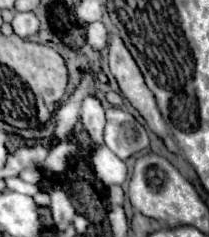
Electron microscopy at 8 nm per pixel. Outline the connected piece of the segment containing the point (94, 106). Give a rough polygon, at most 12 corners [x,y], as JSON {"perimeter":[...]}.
{"perimeter":[[95,95],[81,105],[81,123],[103,145],[105,107]]}

